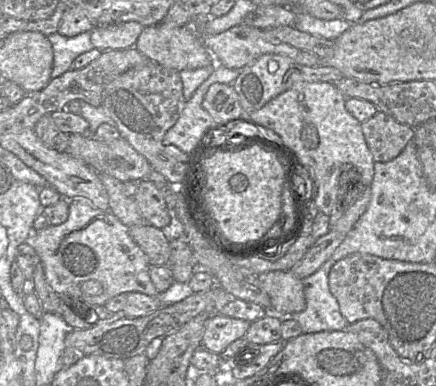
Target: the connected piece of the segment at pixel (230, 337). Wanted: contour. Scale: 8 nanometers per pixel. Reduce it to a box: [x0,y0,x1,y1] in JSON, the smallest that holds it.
[200,314,249,355]

